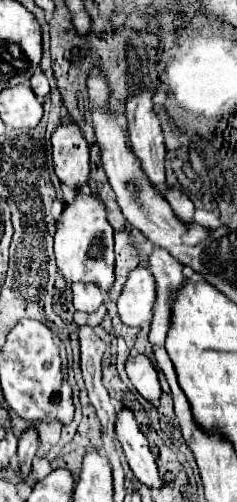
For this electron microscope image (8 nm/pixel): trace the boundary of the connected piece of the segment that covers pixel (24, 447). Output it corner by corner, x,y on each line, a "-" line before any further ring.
29,427
29,429
19,437
19,449
17,449
17,455
19,455
19,471
21,471
23,477
31,471
31,461
33,461
33,457
35,457
37,445
39,445
37,429
35,429
35,427

